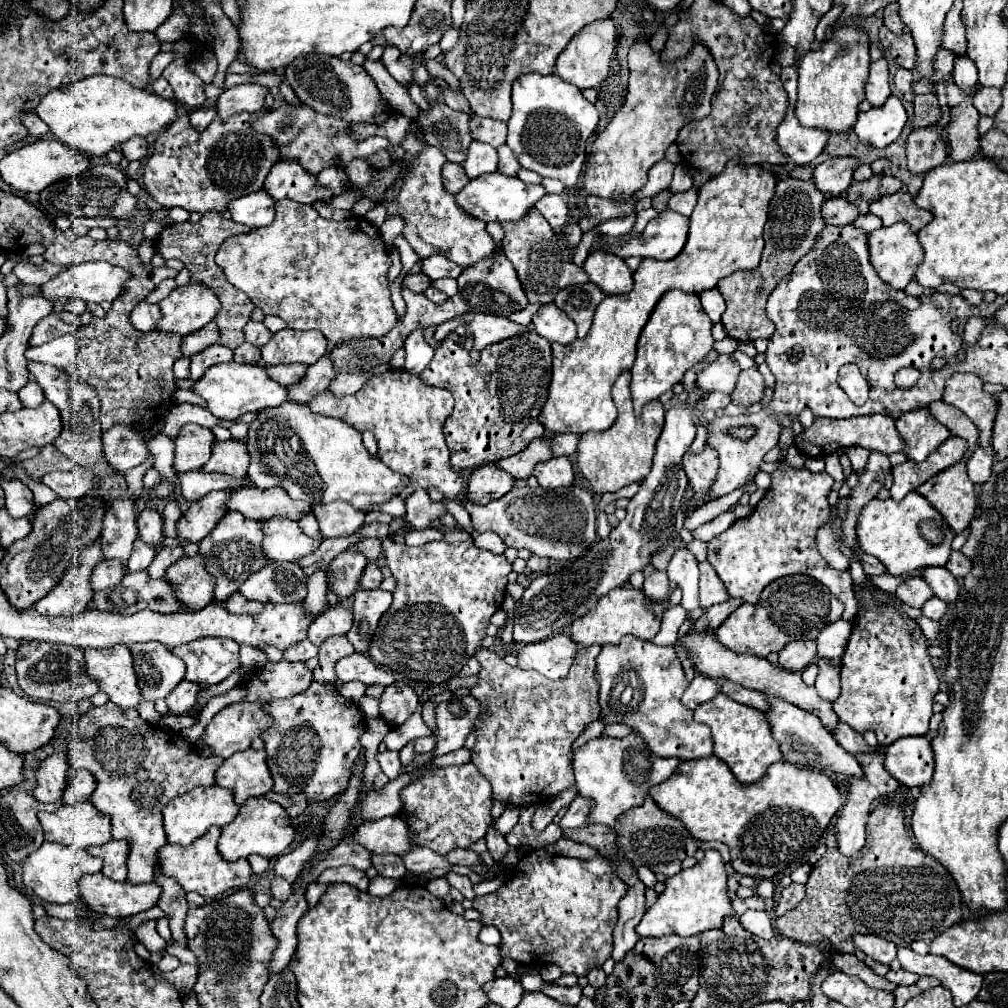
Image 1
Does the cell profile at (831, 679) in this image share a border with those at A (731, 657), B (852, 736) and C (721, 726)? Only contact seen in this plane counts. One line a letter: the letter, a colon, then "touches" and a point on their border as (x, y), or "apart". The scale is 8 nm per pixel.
A: touches (821, 696)
B: apart
C: apart

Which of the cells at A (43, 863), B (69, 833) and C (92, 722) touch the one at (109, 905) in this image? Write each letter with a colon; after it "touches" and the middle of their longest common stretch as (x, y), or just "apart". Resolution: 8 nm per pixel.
A: touches (81, 878)
B: apart
C: touches (138, 884)

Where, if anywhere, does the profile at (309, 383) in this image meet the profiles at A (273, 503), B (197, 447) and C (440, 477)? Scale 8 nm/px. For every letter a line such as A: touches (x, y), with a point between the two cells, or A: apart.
A: apart
B: apart
C: touches (317, 393)

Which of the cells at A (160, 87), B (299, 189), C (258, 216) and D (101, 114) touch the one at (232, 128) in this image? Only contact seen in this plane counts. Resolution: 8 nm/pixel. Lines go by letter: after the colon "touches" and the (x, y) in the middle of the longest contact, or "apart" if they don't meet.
A: apart
B: touches (268, 173)
C: touches (241, 196)
D: touches (165, 128)

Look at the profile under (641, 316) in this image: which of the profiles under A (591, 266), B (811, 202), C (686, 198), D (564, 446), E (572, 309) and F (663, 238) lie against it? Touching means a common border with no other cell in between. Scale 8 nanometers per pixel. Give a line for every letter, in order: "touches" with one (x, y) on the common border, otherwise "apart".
A: touches (625, 292)
B: touches (763, 240)
C: touches (695, 202)
D: touches (566, 432)
E: touches (593, 318)
F: touches (678, 253)

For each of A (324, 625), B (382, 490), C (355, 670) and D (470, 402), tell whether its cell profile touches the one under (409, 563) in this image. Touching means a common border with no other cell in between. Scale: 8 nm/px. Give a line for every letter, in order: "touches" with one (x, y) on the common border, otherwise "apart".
A: apart
B: apart
C: touches (377, 663)
D: apart

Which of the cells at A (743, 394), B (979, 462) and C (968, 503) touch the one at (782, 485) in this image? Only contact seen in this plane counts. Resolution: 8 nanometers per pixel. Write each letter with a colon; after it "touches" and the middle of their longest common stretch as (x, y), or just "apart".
A: apart
B: apart
C: apart

